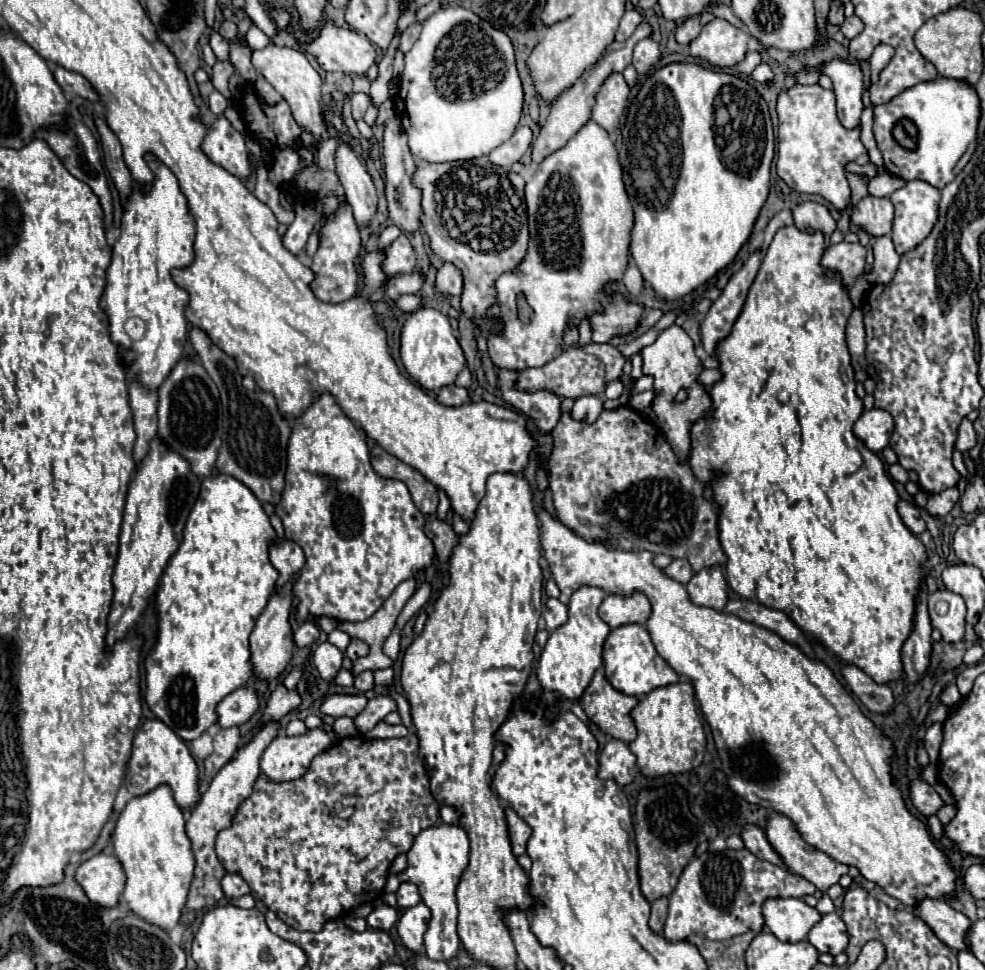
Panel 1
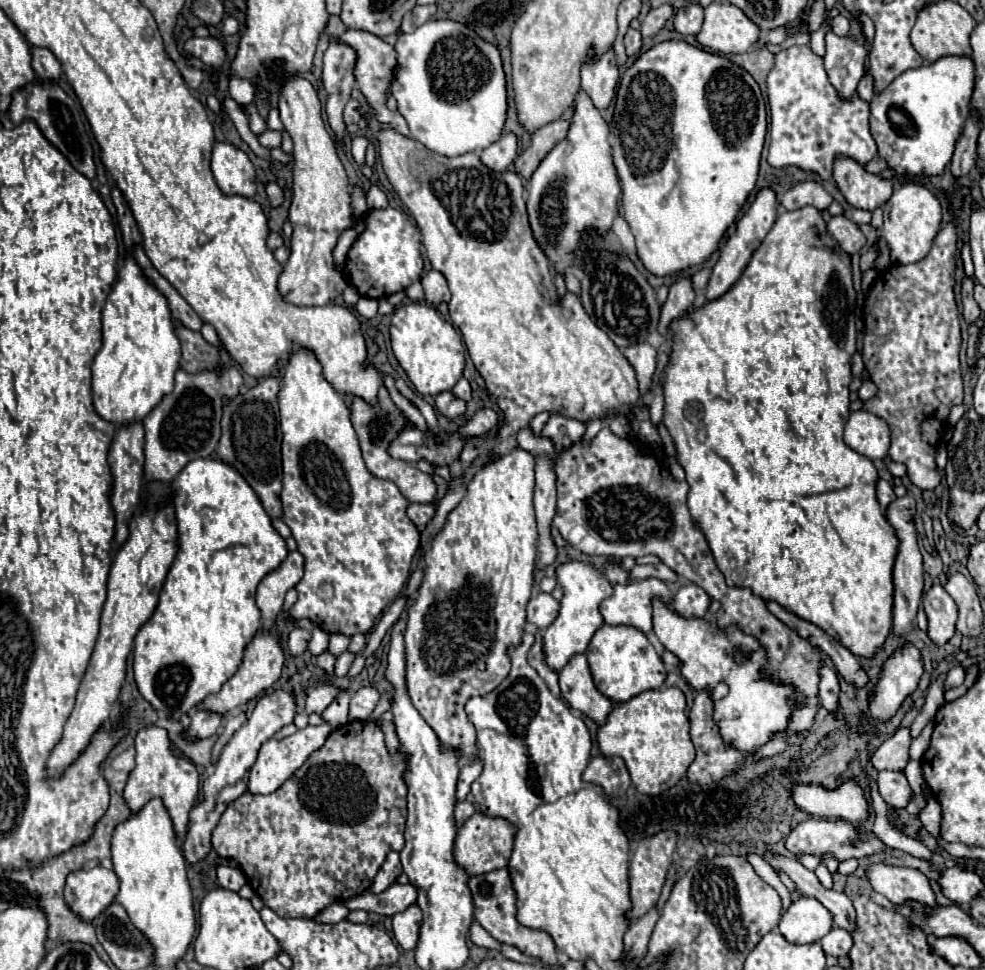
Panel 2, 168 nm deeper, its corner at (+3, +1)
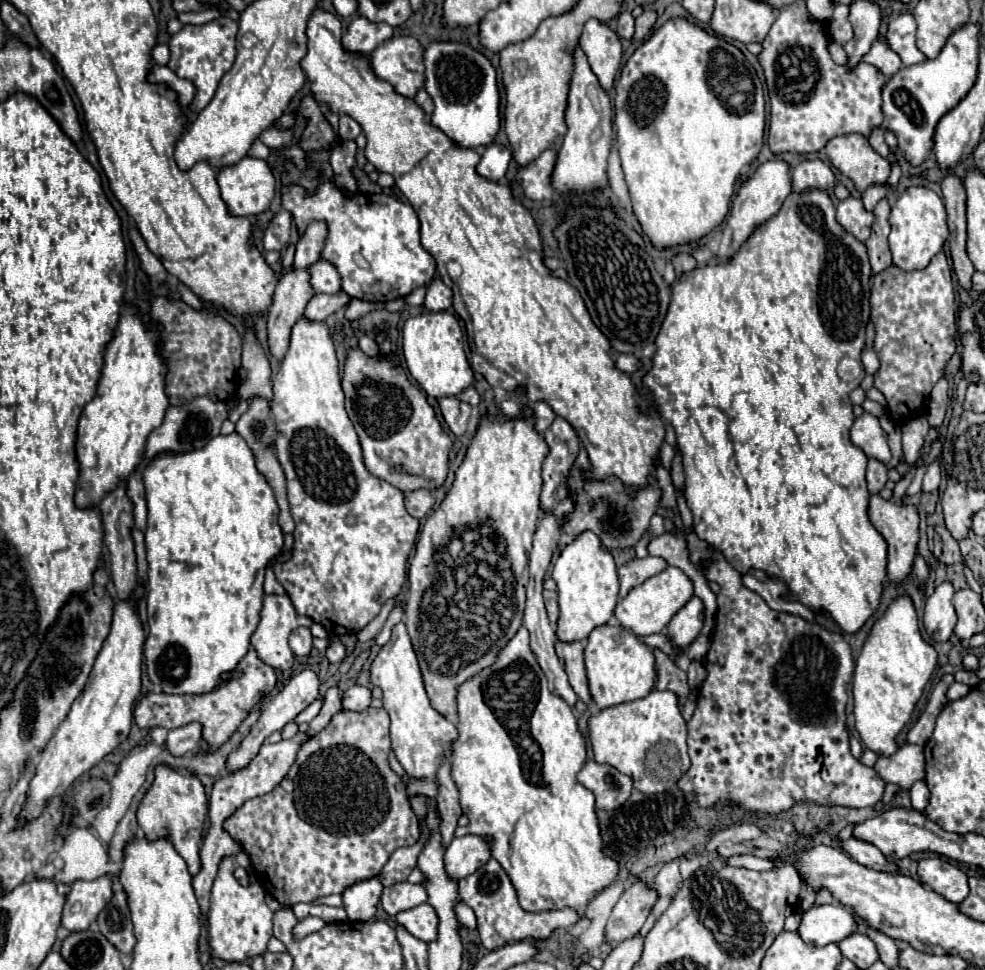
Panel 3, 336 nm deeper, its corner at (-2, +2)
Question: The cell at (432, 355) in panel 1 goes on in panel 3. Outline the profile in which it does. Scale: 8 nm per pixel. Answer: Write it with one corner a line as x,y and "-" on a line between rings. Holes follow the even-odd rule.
422,313
418,317
410,317
402,329
402,349
410,375
418,381
418,385
426,391
426,395
440,399
448,395
458,395
468,389
474,381
474,373
464,353
462,331
454,315
440,313

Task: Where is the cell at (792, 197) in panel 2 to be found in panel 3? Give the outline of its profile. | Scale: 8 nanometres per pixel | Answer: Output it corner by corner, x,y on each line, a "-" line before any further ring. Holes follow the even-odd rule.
806,159
800,161
792,171
792,189
804,191
808,187
816,189
830,189
836,183
832,169
820,159

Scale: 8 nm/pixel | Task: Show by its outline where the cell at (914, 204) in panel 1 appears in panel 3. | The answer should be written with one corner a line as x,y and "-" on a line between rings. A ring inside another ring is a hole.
910,187
898,197
890,213
890,225
892,231
888,235
888,243
892,251
892,261
904,271
926,269
930,259
944,249
944,243
948,239
946,207
942,199
926,187

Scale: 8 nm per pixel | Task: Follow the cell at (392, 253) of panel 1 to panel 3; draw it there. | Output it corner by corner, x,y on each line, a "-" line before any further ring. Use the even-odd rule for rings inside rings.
324,181
324,183
320,183
314,191
306,191
306,189
300,187
300,185
292,185
290,191
282,195
282,207
292,213
294,221
296,221
296,227
298,227
298,235
302,235
302,233
306,231
306,227
308,227
312,221
324,221
324,223
326,223
328,235
326,235
326,241
324,241
322,259
328,261
328,263
332,263
332,265
338,269
340,279
342,279
342,291
344,291
348,297
352,297
352,299
364,299
364,301
392,301
392,299
410,295
416,287
426,287
426,285
434,279
436,261
432,259
432,255
430,255
430,253
422,247
422,243
420,243
420,221
418,221
418,217
416,217
416,213
414,213
414,209
412,209
410,203
404,203
404,201
400,201
400,199
388,195
388,193
360,193
360,191
356,191
356,193
346,193
346,191
338,189
338,187
334,185
334,181

